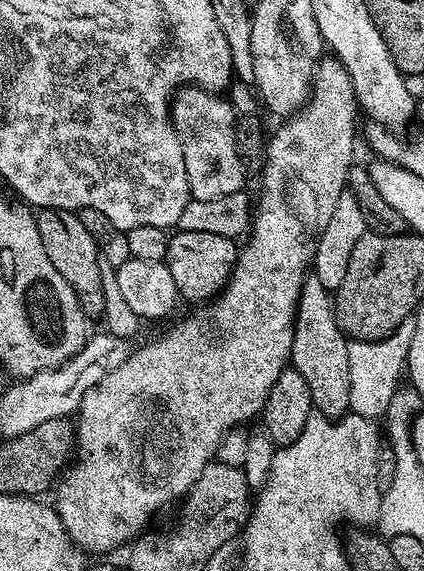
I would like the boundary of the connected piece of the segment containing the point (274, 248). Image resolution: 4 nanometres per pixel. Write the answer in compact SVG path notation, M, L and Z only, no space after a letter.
M332 54L325 55L316 66L316 72L312 76L312 91L304 107L300 108L291 116L283 121L284 124L272 137L267 137L266 147L263 149L264 164L264 193L254 206L254 219L250 224L250 231L247 233L246 241L248 245L239 249L236 264L232 267L232 273L224 286L224 291L215 297L212 309L208 312L208 320L212 324L220 324L220 349L213 354L212 360L196 360L196 328L192 324L180 324L173 332L168 332L165 336L157 338L153 344L148 344L145 348L140 348L129 355L122 366L118 366L98 386L94 386L84 396L83 402L74 416L76 425L76 447L74 449L74 459L63 469L58 483L55 485L56 500L54 507L56 513L62 518L62 526L70 534L72 543L76 544L85 553L108 552L111 548L116 548L119 544L127 545L133 538L139 537L142 528L148 524L148 519L155 514L159 508L164 508L167 504L179 501L188 495L188 491L202 478L202 470L206 470L208 464L213 463L218 446L222 438L231 428L243 425L243 420L252 420L261 415L264 411L264 403L270 394L270 386L278 382L278 374L282 374L285 368L289 367L292 359L292 343L294 342L294 326L296 325L296 304L300 300L300 287L304 285L306 277L310 272L310 265L314 260L314 236L308 233L308 228L316 227L316 230L323 230L326 222L334 214L334 206L338 202L340 195L346 191L348 183L348 169L354 163L352 157L352 135L356 132L356 116L358 117L358 105L354 86L352 85L350 74L344 68L342 62L337 60Z

